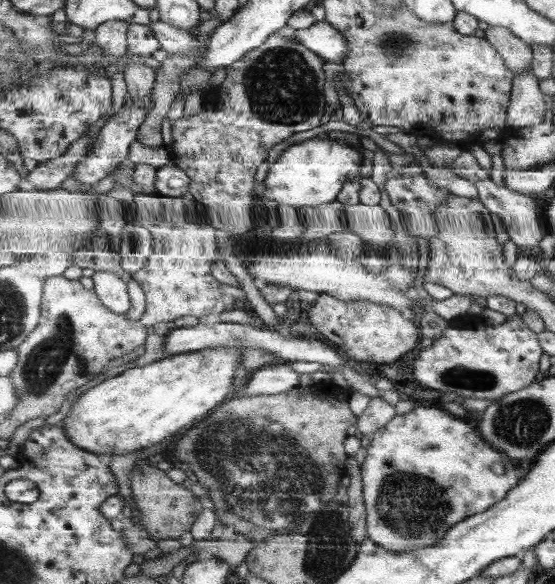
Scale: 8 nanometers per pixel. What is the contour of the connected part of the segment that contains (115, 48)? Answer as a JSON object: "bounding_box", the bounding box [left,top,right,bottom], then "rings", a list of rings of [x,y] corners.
{"bounding_box":[94,21,129,59],"rings":[[[107,21],[95,29],[94,42],[111,55],[120,59],[129,51],[129,23],[127,21]]]}

